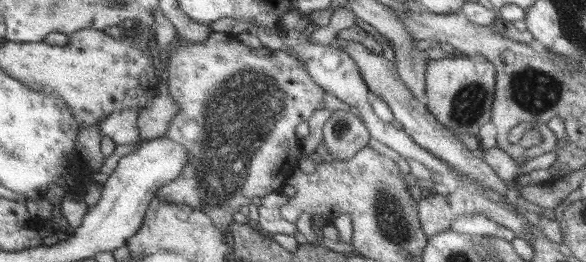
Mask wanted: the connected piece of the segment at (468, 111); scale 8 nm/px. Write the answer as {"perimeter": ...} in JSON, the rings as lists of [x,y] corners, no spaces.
{"perimeter":[[[458,54],[438,60],[427,60],[426,96],[427,109],[442,126],[451,130],[457,138],[468,133],[477,137],[479,129],[492,117],[495,100],[496,66],[485,56],[461,56]]]}

